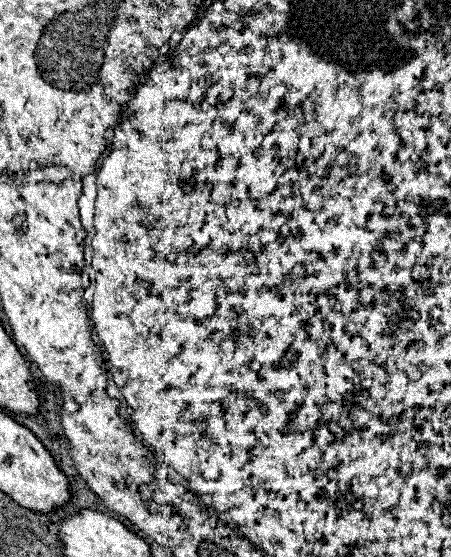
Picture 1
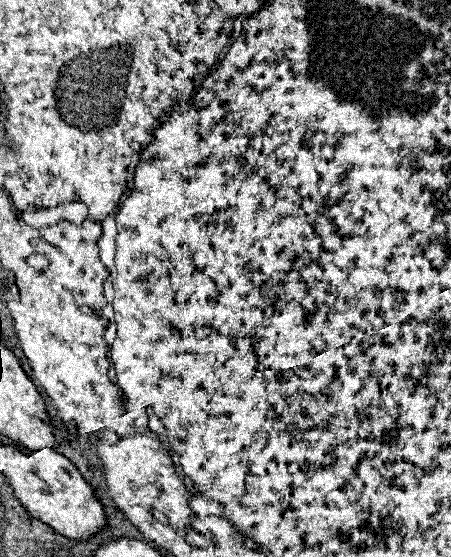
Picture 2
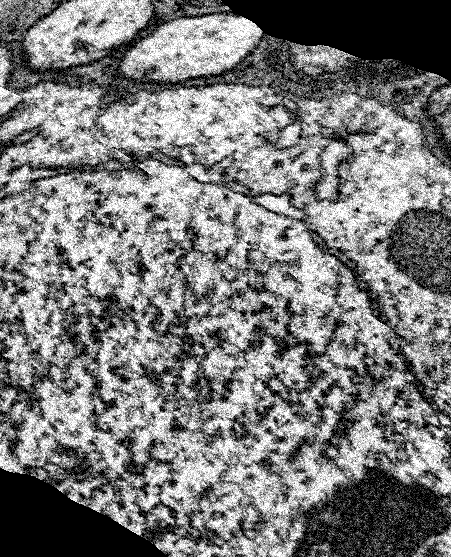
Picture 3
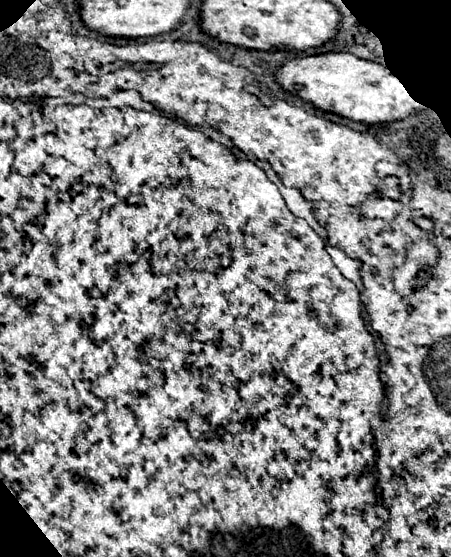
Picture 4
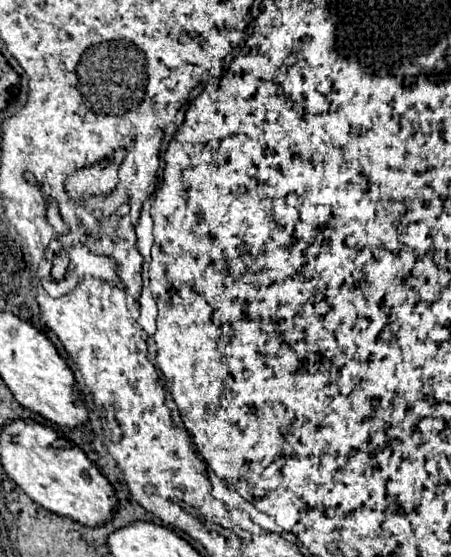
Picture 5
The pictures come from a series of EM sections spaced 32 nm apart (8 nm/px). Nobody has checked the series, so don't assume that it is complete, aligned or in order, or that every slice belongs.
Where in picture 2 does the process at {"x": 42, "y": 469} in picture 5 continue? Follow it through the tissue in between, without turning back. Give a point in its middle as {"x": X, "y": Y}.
{"x": 48, "y": 484}

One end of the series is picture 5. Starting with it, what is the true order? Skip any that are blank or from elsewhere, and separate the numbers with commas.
5, 4, 3, 2, 1

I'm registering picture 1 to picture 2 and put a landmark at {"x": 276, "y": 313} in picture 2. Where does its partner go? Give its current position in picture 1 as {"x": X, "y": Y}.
{"x": 256, "y": 271}

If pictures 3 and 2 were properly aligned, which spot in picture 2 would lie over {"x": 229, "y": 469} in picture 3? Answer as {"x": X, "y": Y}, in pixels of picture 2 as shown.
{"x": 366, "y": 208}

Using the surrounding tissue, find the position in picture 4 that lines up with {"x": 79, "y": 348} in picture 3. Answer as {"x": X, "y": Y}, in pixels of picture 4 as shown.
{"x": 94, "y": 277}

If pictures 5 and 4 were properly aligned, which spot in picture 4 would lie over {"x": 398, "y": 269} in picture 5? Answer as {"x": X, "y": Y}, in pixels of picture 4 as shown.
{"x": 116, "y": 382}

